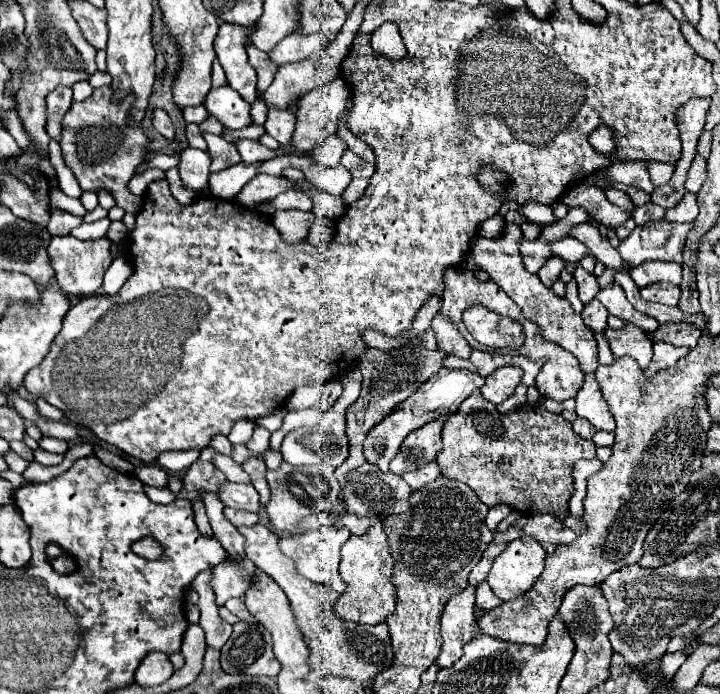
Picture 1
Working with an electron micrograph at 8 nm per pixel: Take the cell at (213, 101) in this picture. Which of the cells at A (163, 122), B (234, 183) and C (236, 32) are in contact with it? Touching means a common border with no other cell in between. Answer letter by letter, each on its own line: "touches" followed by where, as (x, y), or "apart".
A: apart
B: apart
C: touches (239, 94)

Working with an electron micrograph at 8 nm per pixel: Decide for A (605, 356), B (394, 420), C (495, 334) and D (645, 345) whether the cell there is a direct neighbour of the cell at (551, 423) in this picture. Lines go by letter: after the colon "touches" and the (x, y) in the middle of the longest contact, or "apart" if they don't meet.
A: apart
B: touches (462, 402)
C: apart
D: apart

